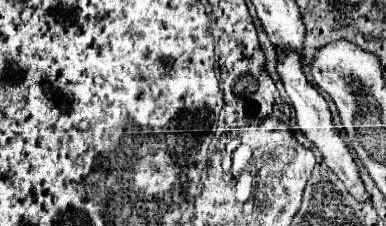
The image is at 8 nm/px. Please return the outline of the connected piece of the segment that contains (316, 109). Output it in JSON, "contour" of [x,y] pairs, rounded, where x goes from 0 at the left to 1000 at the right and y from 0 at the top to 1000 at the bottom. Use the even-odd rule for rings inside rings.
{"contour":[[[715,226],[715,305],[720,305],[720,332],[725,332],[731,367],[736,367],[736,394],[741,394],[746,429],[751,429],[751,447],[756,447],[756,473],[767,491],[767,535],[772,535],[777,580],[819,642],[819,659],[834,677],[845,730],[891,801],[896,836],[927,889],[948,889],[953,854],[943,845],[943,819],[938,819],[933,774],[927,774],[927,739],[912,712],[912,677],[902,668],[896,633],[881,606],[881,580],[860,544],[845,438],[819,403],[819,385],[782,323],[782,305],[777,305],[777,243],[725,243],[725,226]]]}

